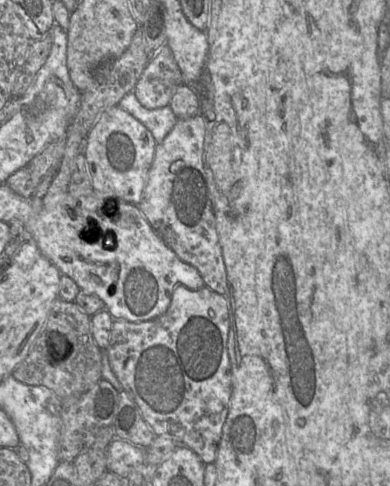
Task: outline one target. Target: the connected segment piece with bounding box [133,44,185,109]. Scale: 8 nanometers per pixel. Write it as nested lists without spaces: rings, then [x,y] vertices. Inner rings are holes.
[[[165,44],[150,59],[133,93],[145,108],[155,109],[169,105],[177,87],[184,83],[179,65]]]

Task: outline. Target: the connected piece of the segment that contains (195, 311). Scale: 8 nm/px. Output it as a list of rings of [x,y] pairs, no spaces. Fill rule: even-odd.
[[[176,285],[167,311],[142,322],[114,320],[106,349],[118,381],[137,404],[155,436],[170,437],[177,446],[192,449],[203,463],[214,463],[232,395],[231,364],[227,349],[229,334],[228,298],[203,286],[190,290]]]

